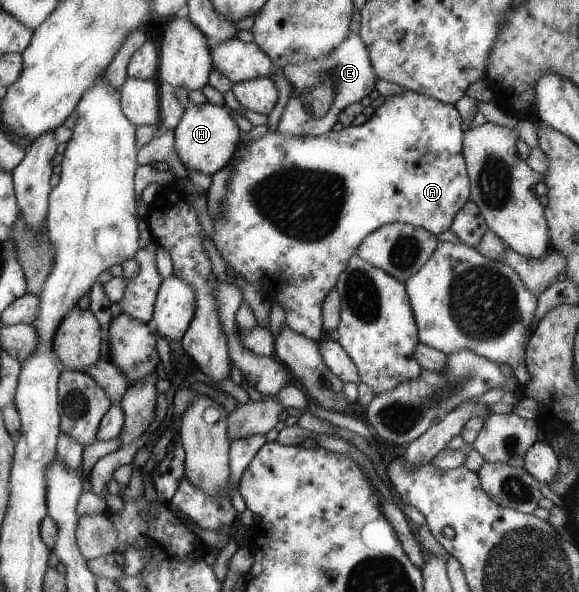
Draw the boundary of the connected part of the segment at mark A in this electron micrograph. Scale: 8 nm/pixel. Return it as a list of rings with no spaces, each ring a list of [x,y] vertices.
[[[405,91],[401,95],[385,97],[383,103],[374,109],[373,114],[363,123],[357,126],[343,126],[339,131],[329,130],[327,134],[316,135],[313,137],[281,135],[281,132],[267,131],[243,143],[241,147],[236,147],[236,154],[232,155],[233,163],[231,173],[229,173],[229,183],[225,187],[225,195],[217,207],[217,217],[213,219],[213,245],[223,259],[227,267],[233,269],[234,275],[243,277],[247,282],[254,282],[268,294],[273,300],[277,301],[285,313],[285,325],[293,329],[295,333],[303,335],[313,341],[318,342],[319,355],[323,364],[329,368],[329,371],[340,379],[343,383],[359,383],[359,373],[349,355],[343,351],[343,348],[334,339],[325,339],[320,341],[324,334],[322,329],[321,304],[325,295],[336,285],[337,278],[348,265],[349,258],[355,253],[368,234],[375,231],[381,225],[391,222],[407,223],[413,227],[423,227],[433,235],[438,235],[451,229],[452,219],[457,211],[465,202],[469,201],[471,196],[471,184],[468,182],[467,164],[464,162],[463,154],[463,132],[461,131],[461,117],[453,105],[441,103],[440,100],[433,99],[431,96],[419,94],[413,91]]]

